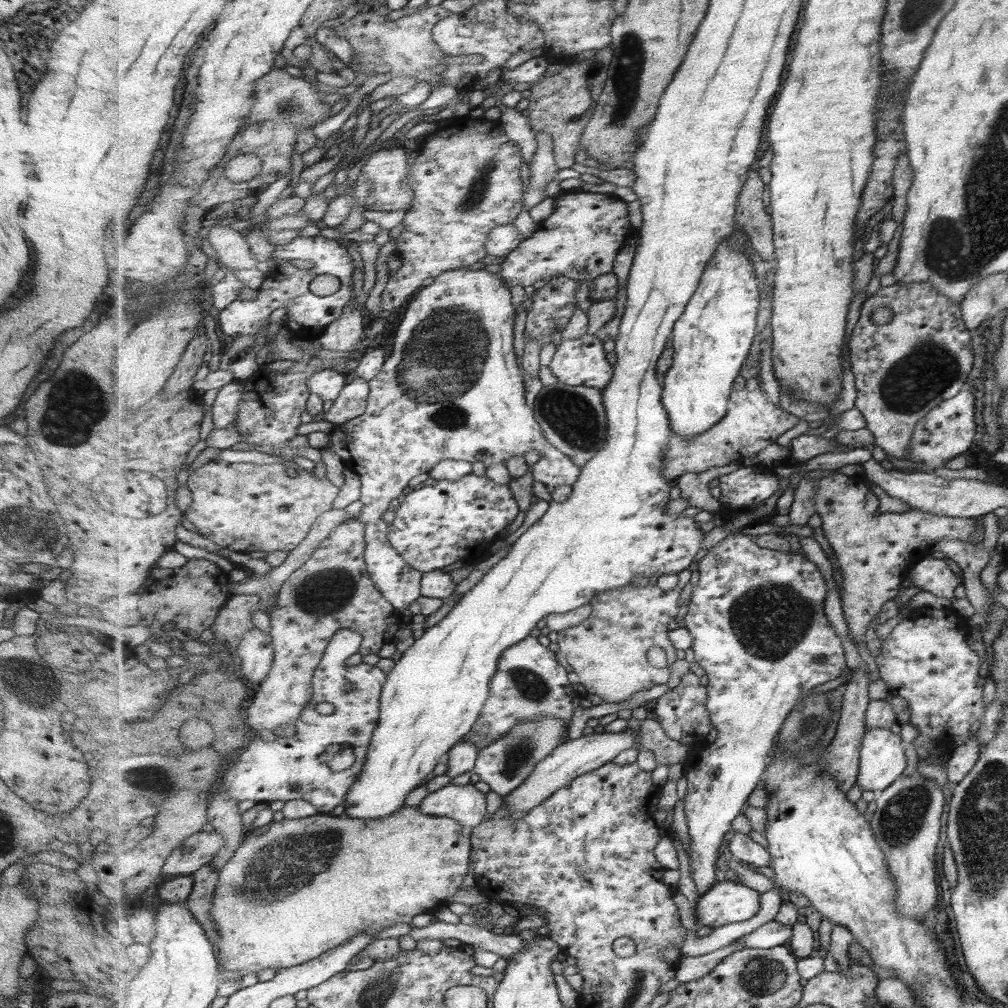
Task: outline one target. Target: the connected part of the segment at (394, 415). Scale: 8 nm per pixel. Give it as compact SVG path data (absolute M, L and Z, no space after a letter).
M460 268L444 272L434 279L434 281L420 290L413 301L409 302L406 307L404 318L400 322L396 335L393 339L392 353L386 360L382 373L373 380L369 381L370 395L368 398L368 407L365 414L356 419L338 424L329 432L329 446L343 462L344 468L351 469L356 472L362 480L362 495L360 501L364 504L358 519L366 524L366 564L370 577L375 584L382 590L383 596L394 604L403 617L408 616L408 611L415 601L422 596L422 578L423 573L411 568L406 559L397 552L397 549L390 543L389 531L390 524L383 520L383 514L389 510L389 504L403 494L403 490L409 486L411 478L419 476L419 474L429 473L436 464L443 460L466 460L467 462L482 461L484 465L497 464L498 462L509 462L514 456L523 456L529 450L537 450L540 453L540 459L533 465L533 478L537 482L544 483L548 489L555 486L563 486L563 484L573 485L578 481L582 468L574 463L571 457L561 452L551 441L545 436L542 425L539 424L538 417L535 416L534 408L527 404L525 400L526 384L523 381L523 374L519 370L517 364L517 352L515 352L515 306L513 306L513 294L506 285L504 278L498 274L489 272L485 269L469 270L469 268Z

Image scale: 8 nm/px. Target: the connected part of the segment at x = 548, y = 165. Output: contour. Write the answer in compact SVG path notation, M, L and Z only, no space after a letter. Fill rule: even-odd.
M539 131L536 135L539 148L530 166L530 186L524 196L524 208L529 210L547 198L543 190L560 170L554 158L556 152L552 134Z

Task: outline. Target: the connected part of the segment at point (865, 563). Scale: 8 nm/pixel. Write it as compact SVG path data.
M835 471L832 475L816 479L816 501L817 514L822 519L821 528L830 546L833 548L839 568L842 572L842 601L843 614L848 632L855 639L855 645L859 640L864 640L863 636L867 628L871 626L871 620L875 617L883 606L893 600L899 590L901 590L903 580L909 569L922 558L931 556L933 548L942 544L944 540L960 540L969 542L973 532L977 530L977 520L975 518L961 518L930 513L920 508L911 507L905 512L880 512L880 498L871 498L867 502L865 494L853 494L857 488L857 482L841 472Z

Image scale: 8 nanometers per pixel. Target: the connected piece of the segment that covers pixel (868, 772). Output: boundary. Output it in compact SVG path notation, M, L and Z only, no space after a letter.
M868 728L860 754L858 785L878 793L899 780L907 768L907 756L899 733L888 728Z

